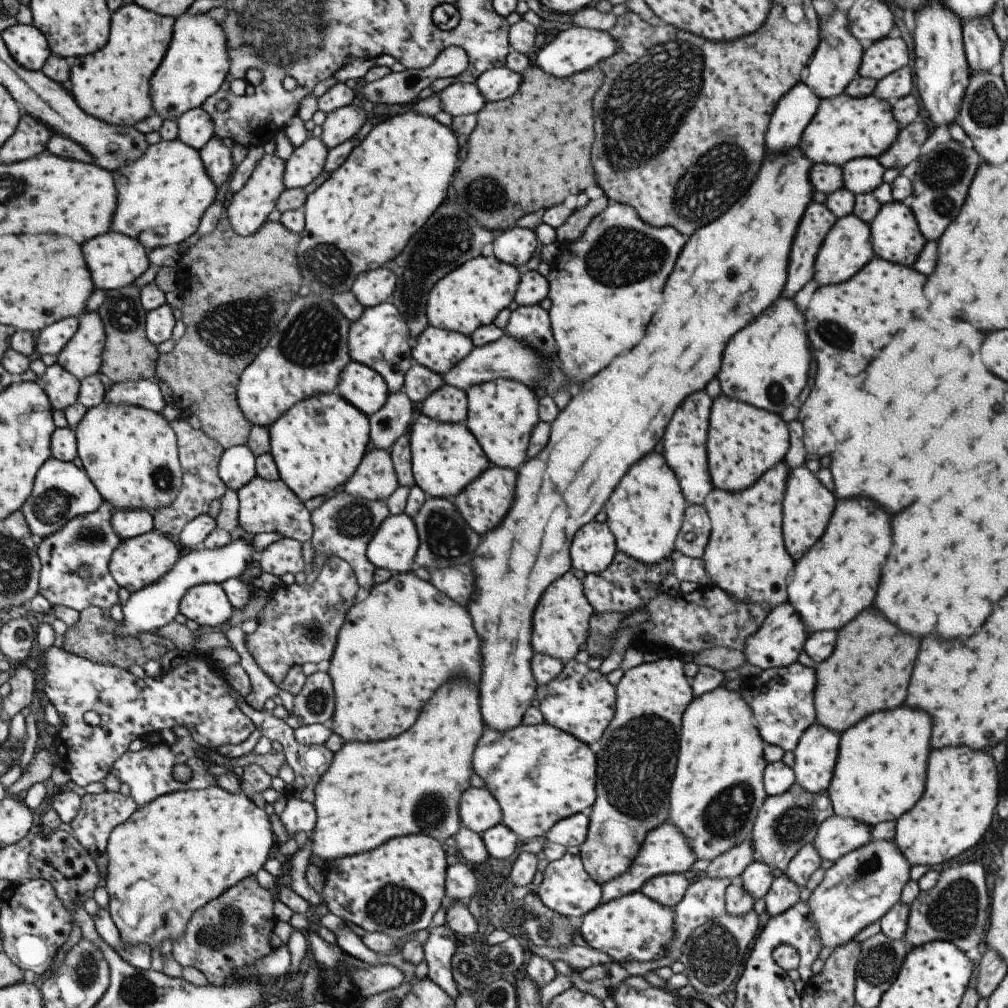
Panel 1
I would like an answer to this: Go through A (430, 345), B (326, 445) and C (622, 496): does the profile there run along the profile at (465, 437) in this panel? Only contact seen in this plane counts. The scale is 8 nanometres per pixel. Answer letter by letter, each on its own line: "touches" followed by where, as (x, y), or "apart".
A: apart
B: apart
C: apart

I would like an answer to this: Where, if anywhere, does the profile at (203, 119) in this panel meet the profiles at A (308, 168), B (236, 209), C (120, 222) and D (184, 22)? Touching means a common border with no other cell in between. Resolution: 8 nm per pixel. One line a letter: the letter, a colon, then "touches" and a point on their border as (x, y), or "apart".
A: apart
B: apart
C: touches (185, 143)
D: touches (188, 110)

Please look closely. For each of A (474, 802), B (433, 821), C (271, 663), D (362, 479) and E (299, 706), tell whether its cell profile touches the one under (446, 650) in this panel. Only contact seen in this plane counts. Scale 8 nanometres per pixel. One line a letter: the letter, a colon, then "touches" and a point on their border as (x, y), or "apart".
A: apart
B: touches (418, 712)
C: touches (340, 626)
D: apart
E: touches (333, 696)

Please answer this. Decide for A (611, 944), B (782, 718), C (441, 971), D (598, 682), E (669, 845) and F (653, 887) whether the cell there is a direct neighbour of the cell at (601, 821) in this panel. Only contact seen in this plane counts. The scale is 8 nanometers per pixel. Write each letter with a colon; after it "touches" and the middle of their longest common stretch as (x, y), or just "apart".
A: apart
B: apart
C: apart
D: touches (610, 717)
E: touches (635, 854)
F: apart

